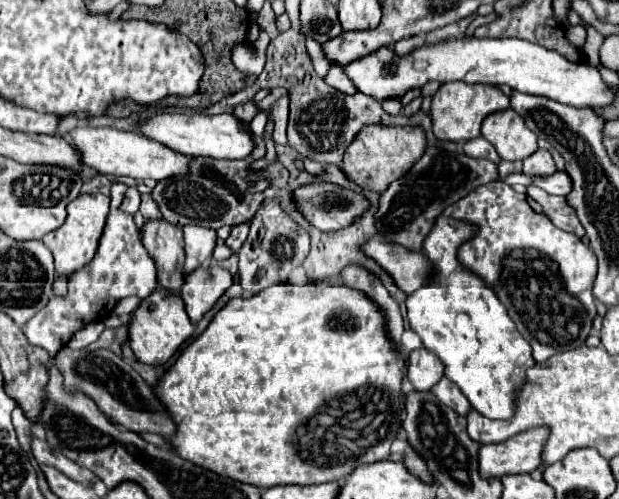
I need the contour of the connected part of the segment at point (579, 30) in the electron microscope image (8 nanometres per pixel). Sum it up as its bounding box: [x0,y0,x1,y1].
[565,25,587,47]

